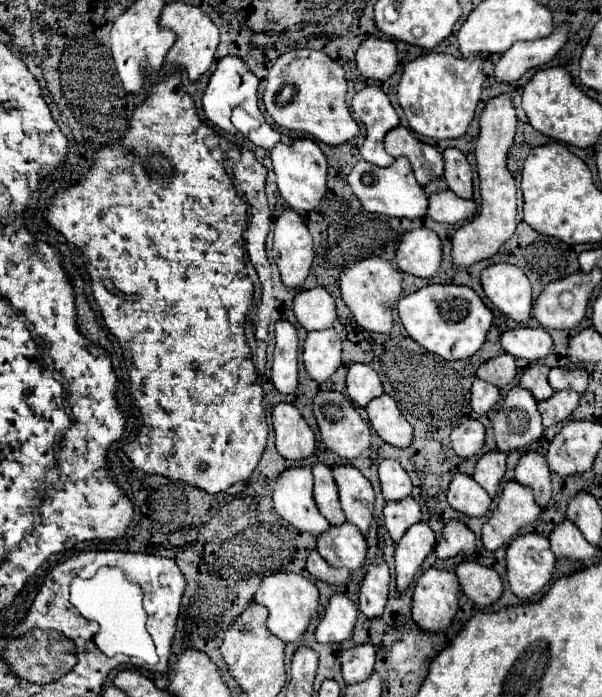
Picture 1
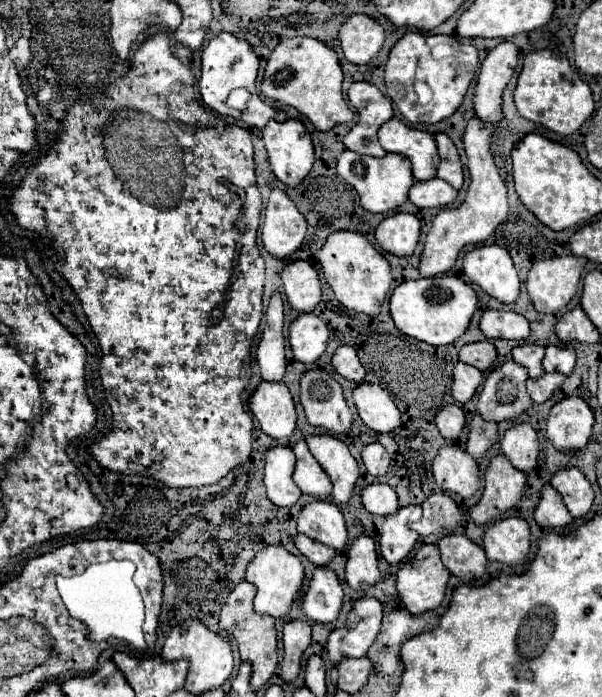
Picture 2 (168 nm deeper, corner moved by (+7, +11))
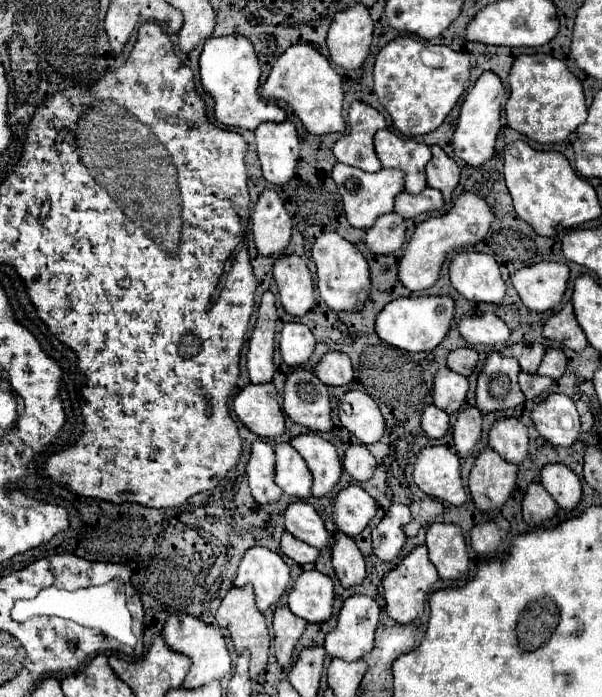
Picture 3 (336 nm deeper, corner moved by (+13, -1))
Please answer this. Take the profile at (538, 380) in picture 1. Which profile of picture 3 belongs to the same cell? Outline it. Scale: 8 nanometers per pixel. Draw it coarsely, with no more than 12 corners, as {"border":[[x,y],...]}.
{"border":[[514,343],[500,349],[520,367],[536,373],[546,349],[542,343]]}

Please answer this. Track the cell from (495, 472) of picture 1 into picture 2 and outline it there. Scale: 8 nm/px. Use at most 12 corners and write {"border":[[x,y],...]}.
{"border":[[476,415],[466,443],[480,463],[496,441],[498,425]]}

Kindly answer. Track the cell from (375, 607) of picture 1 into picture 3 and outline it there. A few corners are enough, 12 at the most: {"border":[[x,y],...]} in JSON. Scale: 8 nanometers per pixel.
{"border":[[338,533],[332,565],[342,587],[362,583],[366,561],[354,539]]}

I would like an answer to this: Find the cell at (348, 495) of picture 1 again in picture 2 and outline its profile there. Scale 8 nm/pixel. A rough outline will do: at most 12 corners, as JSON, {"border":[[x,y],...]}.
{"border":[[332,435],[308,437],[308,449],[332,481],[332,497],[346,505],[360,469]]}

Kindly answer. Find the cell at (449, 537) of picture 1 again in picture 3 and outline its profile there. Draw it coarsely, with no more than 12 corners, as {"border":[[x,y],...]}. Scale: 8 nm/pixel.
{"border":[[436,499],[410,503],[412,521],[404,525],[408,537],[444,513]]}

